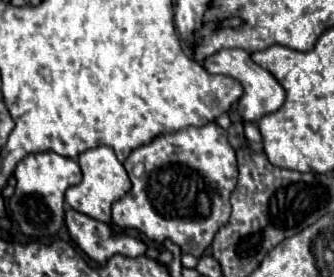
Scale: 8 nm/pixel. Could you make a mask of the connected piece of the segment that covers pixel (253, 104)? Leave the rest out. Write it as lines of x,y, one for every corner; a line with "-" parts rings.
231,48
231,50
223,50
223,52
217,52
215,56
207,58
203,62
203,68
211,74
225,74
225,76
231,76
235,80
241,82
243,86
243,96
239,100
239,114
243,120
249,120
249,122
257,122
261,116
265,116
267,112
275,112
281,108
281,104
285,102
285,90
281,88
281,84
271,76
271,72
263,70
259,64
255,64
249,56
249,52
245,50
239,50
239,48

